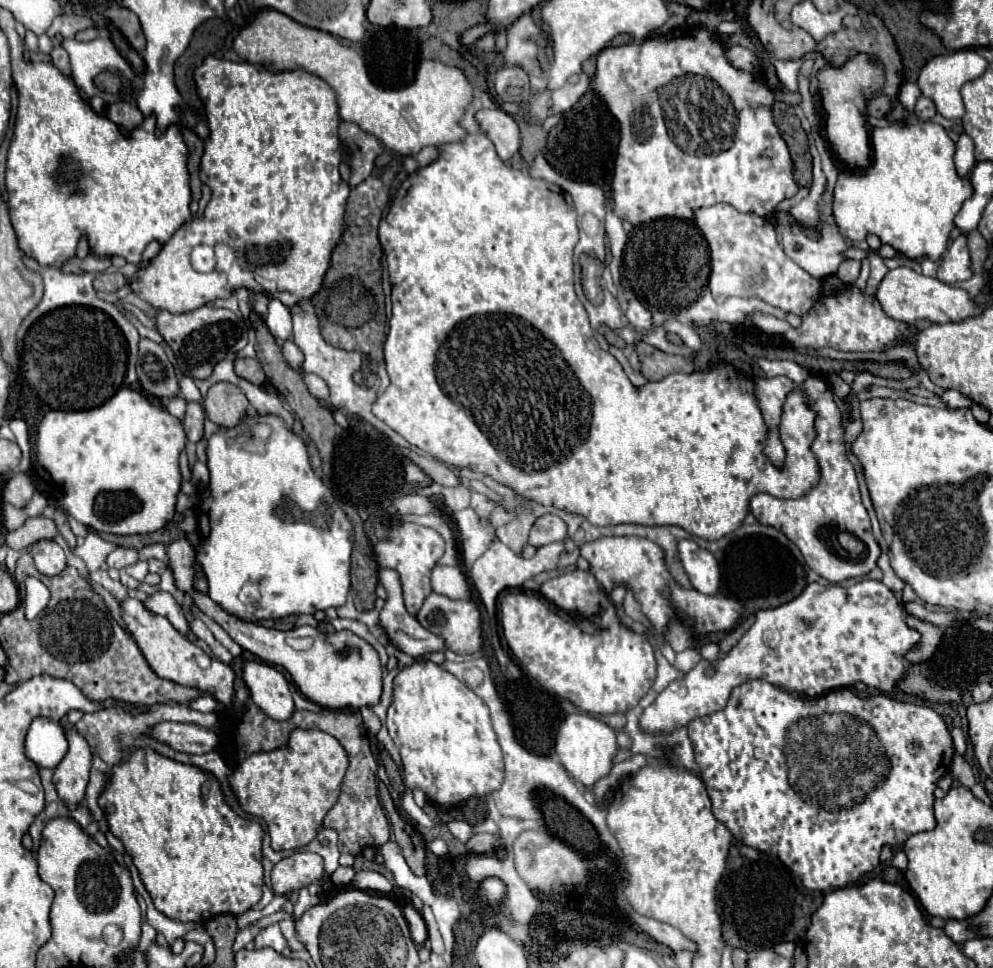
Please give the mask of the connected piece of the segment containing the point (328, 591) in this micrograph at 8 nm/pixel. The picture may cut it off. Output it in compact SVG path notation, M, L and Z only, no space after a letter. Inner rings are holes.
M266 416L266 422L272 434L264 444L248 434L244 424L232 430L218 428L218 432L208 438L206 454L210 484L200 502L198 522L204 542L196 556L208 580L208 596L240 620L276 620L290 614L314 614L318 610L340 608L350 590L352 524L326 484L314 474L304 442L292 434L280 418ZM246 582L256 582L260 586L260 596L274 596L274 602L256 602L252 598L240 600Z

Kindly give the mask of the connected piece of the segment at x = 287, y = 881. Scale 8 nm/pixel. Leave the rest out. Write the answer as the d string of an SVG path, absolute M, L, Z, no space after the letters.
M296 852L274 866L272 890L276 896L288 896L290 892L316 884L322 878L324 878L322 858L314 852Z

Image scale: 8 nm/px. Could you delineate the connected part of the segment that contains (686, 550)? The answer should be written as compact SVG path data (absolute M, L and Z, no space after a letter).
M678 540L676 548L692 588L698 590L700 594L716 594L718 592L718 562L714 562L714 556L692 540Z

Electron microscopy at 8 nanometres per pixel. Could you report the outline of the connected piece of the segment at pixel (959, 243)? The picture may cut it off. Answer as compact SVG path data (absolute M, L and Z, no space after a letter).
M958 236L950 242L948 250L944 252L944 258L938 264L938 278L942 282L948 282L950 278L966 278L972 274L970 268L970 254L966 246L966 236Z

